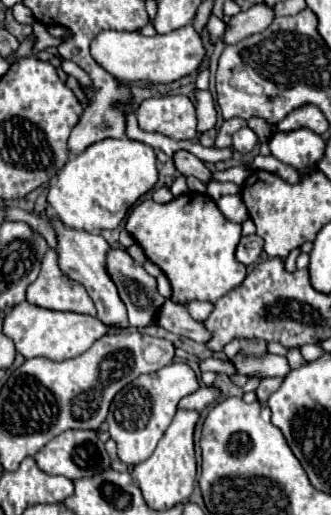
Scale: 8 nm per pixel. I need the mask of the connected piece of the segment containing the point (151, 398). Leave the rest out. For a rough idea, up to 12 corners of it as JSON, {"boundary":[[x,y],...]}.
{"boundary":[[186,363],[140,375],[112,401],[118,459],[148,459],[178,401],[200,387]]}

